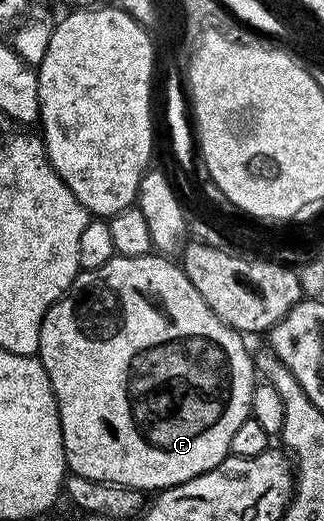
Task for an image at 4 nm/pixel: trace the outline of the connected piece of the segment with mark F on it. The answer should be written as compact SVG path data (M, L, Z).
M152 252L145 256L133 256L132 258L120 258L118 256L110 258L105 264L101 264L101 268L93 268L92 270L80 270L79 275L73 280L69 292L62 296L56 297L55 302L49 308L49 312L45 312L45 320L41 324L39 331L41 332L41 340L39 341L38 360L45 368L45 373L49 376L49 384L53 388L53 396L57 400L57 412L61 416L61 440L65 444L65 460L67 468L71 474L77 476L85 476L94 482L108 482L109 484L117 484L118 486L128 486L131 490L141 490L144 492L158 492L160 490L168 490L170 486L177 484L185 484L189 480L193 480L197 476L201 476L205 472L209 472L213 468L217 468L217 464L221 464L221 460L225 460L231 454L231 445L233 444L233 436L237 433L237 427L245 424L245 420L251 417L251 401L253 400L253 392L257 385L257 371L253 361L252 351L247 351L244 335L238 330L227 326L213 312L213 308L209 308L209 304L205 304L205 300L201 296L201 292L197 292L197 288L193 288L193 284L189 280L189 276L185 276L182 265L175 266L170 257L160 256L158 253Z

